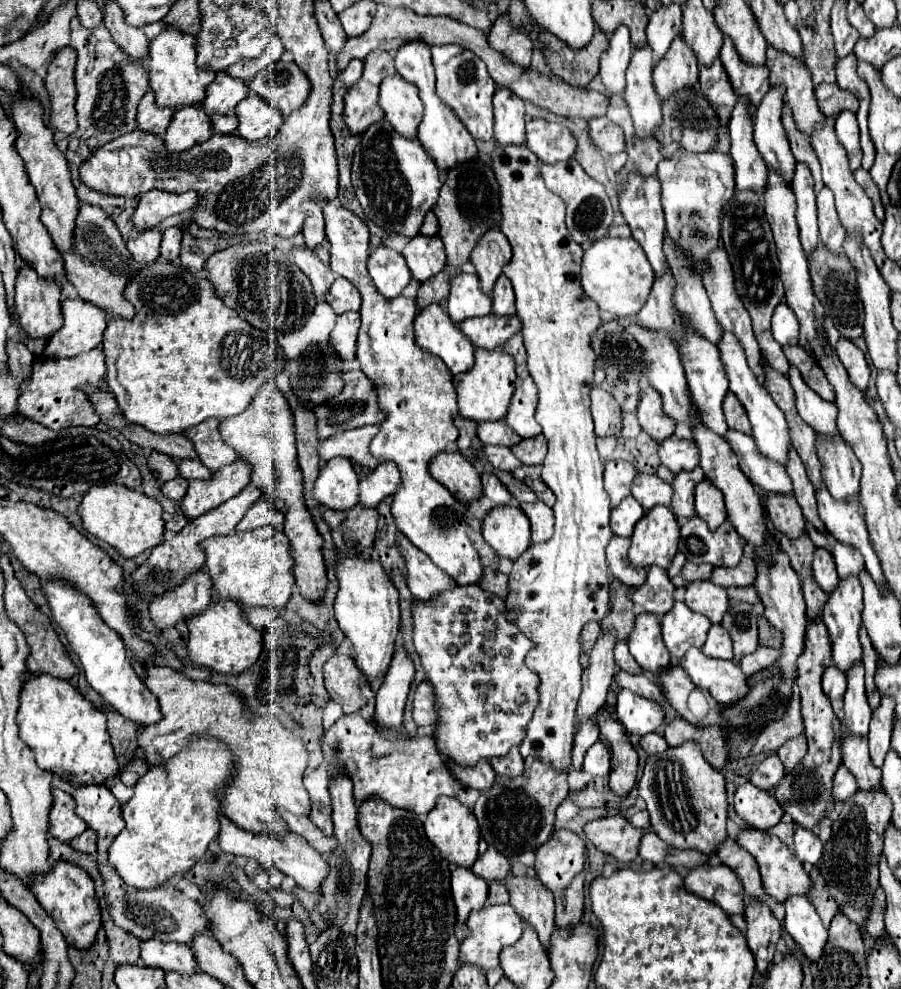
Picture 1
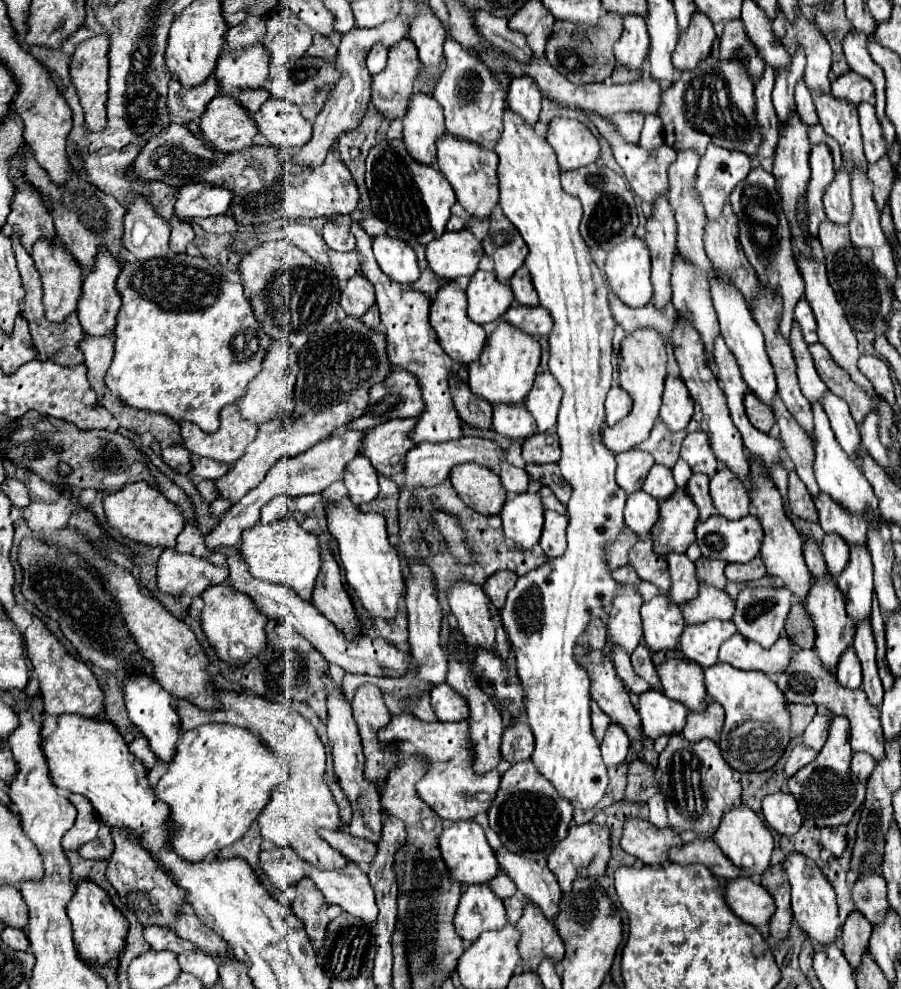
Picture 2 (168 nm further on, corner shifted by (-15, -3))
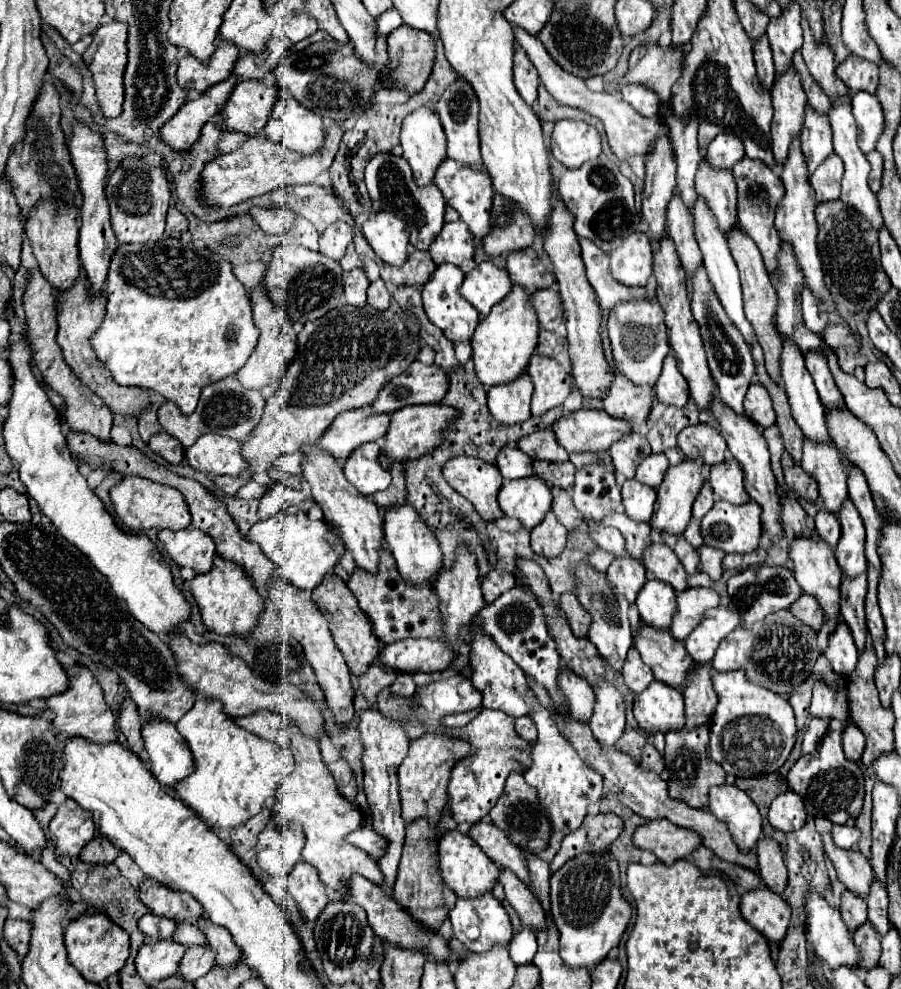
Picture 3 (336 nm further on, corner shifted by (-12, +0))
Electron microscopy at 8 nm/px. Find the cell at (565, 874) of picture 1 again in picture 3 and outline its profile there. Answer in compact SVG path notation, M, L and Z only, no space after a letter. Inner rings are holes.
M613 812L587 816L577 832L571 832L563 838L561 850L551 862L551 872L557 872L567 860L581 852L605 852L607 846L621 834L621 830L623 820Z

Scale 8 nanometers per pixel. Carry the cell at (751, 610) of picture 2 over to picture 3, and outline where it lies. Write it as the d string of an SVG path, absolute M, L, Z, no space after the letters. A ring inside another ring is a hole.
M755 566L755 568L741 570L729 578L727 590L729 590L729 606L733 610L739 610L745 626L763 620L767 614L775 610L789 608L803 594L793 572L787 570L785 566Z

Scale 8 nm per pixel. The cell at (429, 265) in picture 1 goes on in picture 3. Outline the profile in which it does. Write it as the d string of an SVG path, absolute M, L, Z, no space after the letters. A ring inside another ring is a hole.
M461 220L445 224L437 234L437 240L433 240L433 244L429 246L429 254L435 264L451 262L455 266L459 266L467 258L473 258L473 250L475 240Z

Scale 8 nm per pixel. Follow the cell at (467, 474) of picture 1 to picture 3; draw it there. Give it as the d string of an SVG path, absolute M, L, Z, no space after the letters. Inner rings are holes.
M455 456L443 466L443 478L475 506L481 518L497 520L503 516L497 504L503 478L495 464L471 456Z

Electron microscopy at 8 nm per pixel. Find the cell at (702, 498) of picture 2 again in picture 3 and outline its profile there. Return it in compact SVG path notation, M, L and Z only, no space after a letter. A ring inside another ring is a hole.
M705 482L705 486L701 488L695 504L693 504L693 518L699 522L715 504L715 494L713 494L713 488L709 482Z

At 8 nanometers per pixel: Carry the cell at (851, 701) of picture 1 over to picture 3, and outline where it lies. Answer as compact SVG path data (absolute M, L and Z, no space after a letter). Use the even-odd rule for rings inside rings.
M859 574L855 578L843 576L843 580L841 580L841 616L849 624L859 650L865 646L865 636L867 636L865 594L867 594L867 574Z

